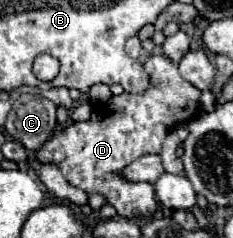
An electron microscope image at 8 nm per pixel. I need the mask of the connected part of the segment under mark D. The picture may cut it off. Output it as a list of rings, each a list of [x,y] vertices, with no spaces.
[[[148,56],[144,70],[150,78],[150,86],[144,92],[112,96],[110,102],[94,110],[88,122],[70,124],[36,152],[40,162],[56,164],[72,186],[88,194],[104,194],[108,204],[112,204],[124,218],[152,218],[158,210],[158,202],[152,184],[128,182],[120,178],[118,172],[140,156],[160,154],[168,128],[194,118],[200,98],[200,90],[192,88],[192,84],[180,76],[178,66],[166,56]]]

